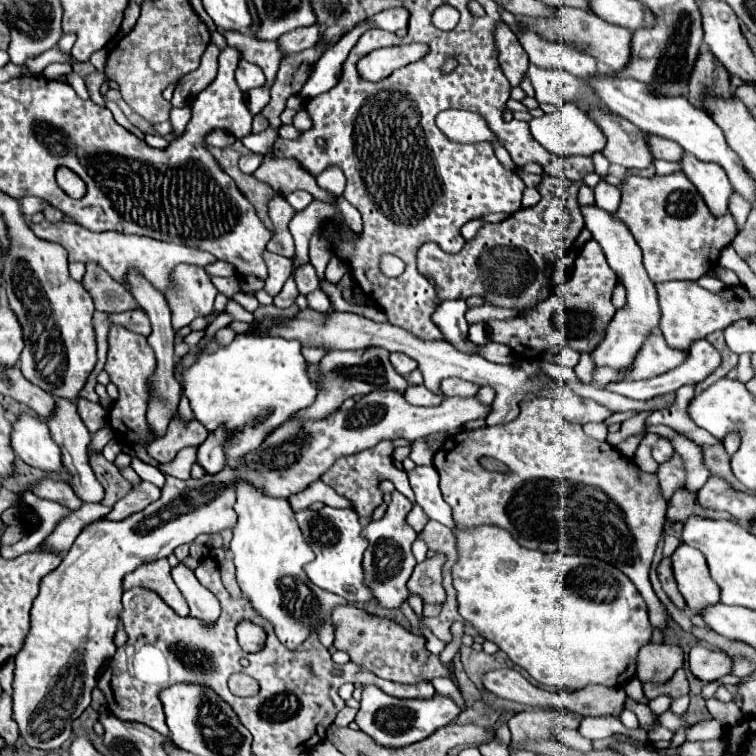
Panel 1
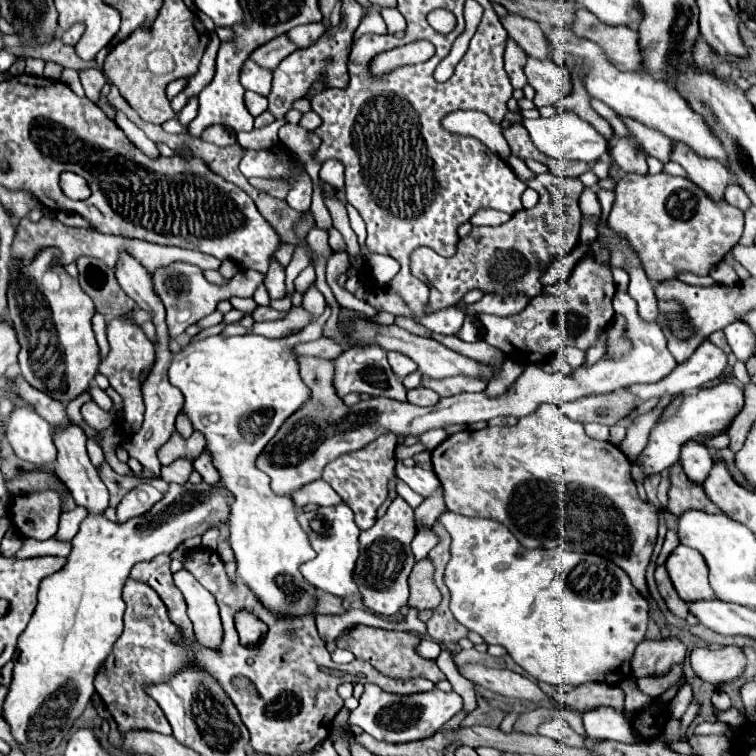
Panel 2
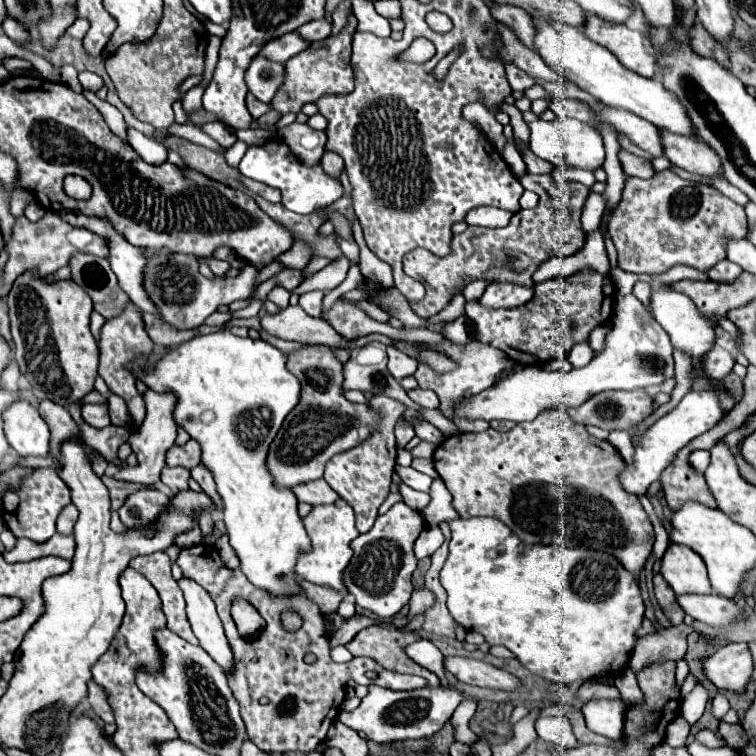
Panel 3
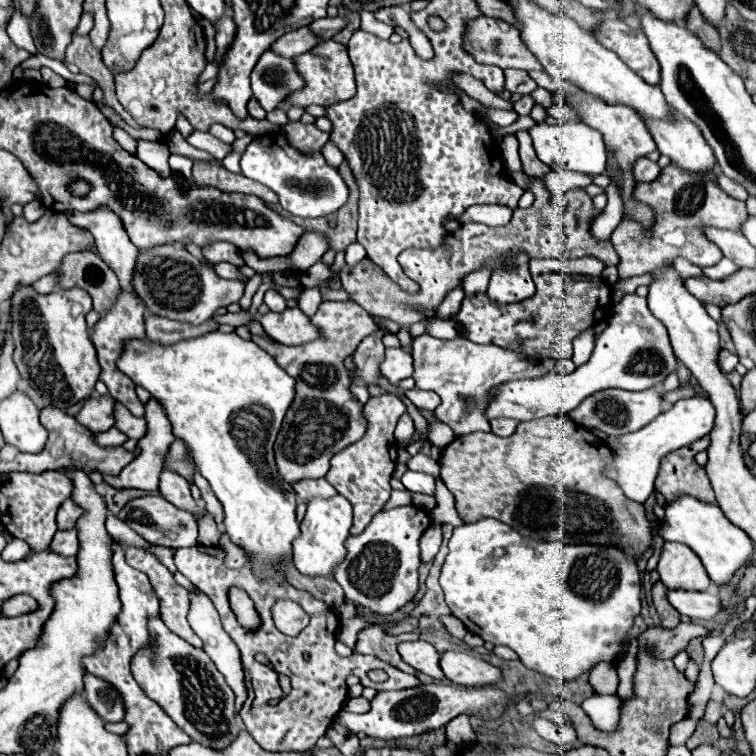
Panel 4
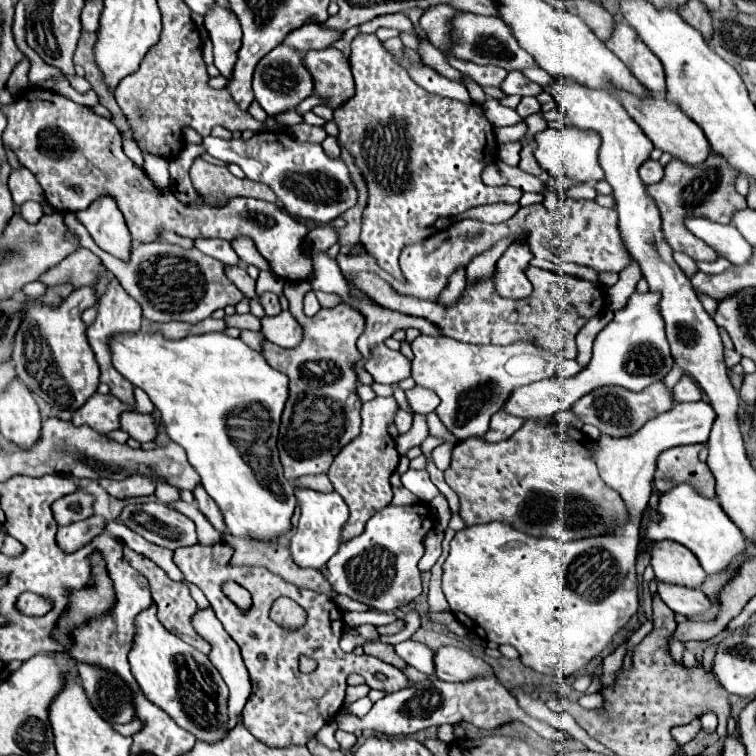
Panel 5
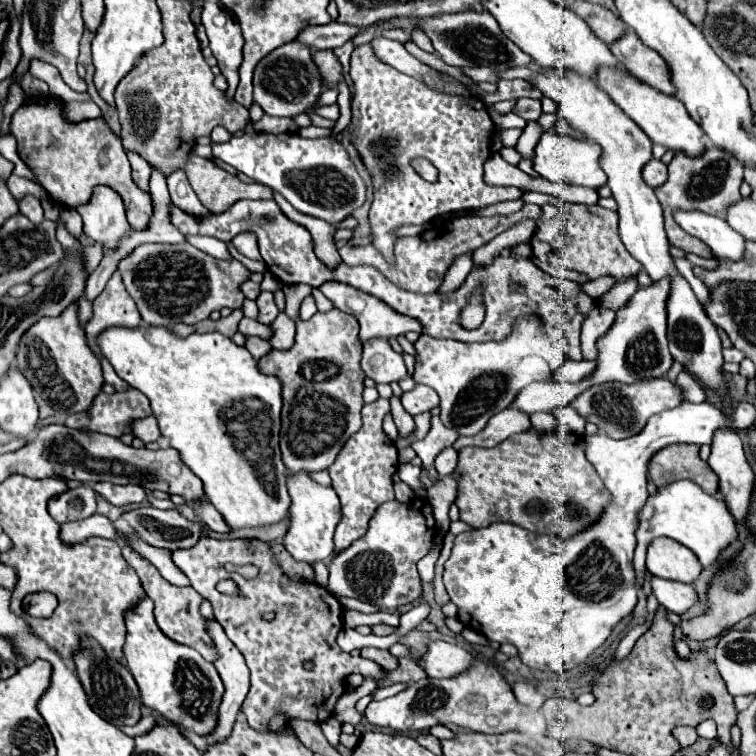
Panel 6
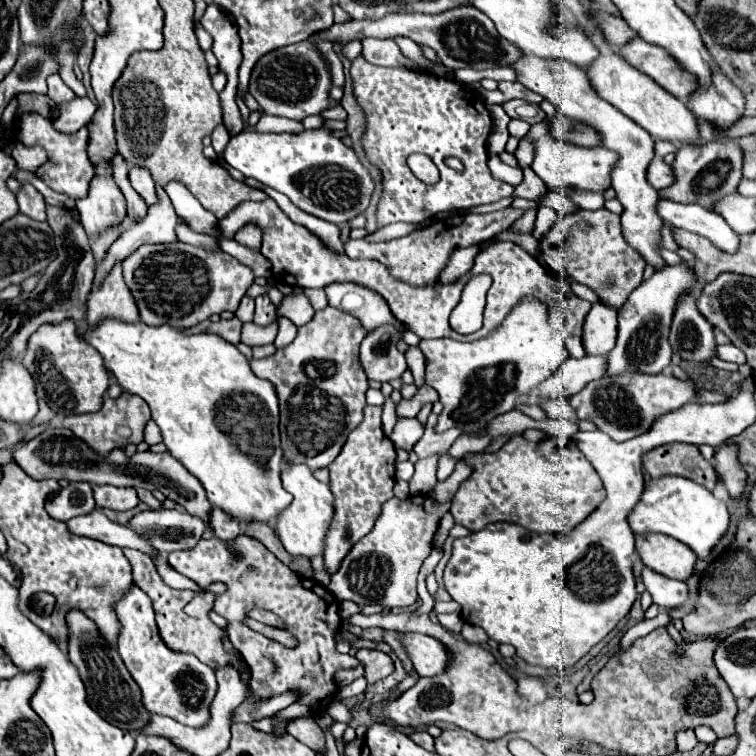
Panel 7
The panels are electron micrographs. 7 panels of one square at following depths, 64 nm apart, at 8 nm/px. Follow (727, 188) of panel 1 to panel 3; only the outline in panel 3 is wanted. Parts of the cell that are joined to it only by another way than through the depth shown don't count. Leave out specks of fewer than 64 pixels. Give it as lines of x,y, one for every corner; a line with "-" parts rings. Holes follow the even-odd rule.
660,130
660,138
662,138
664,156
668,156
672,166
684,168
704,178
722,174
720,158
694,132
682,136
682,134
672,134
668,130

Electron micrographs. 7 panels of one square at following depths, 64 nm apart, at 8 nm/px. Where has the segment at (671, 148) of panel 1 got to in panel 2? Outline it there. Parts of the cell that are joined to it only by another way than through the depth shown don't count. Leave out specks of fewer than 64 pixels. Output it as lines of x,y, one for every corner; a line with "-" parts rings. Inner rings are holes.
620,116
620,120
626,124
630,134
638,140
638,144
642,146
648,156
653,156
664,163
670,161
672,140
668,140
662,132
648,128
644,124
636,126
636,120
632,120
628,116

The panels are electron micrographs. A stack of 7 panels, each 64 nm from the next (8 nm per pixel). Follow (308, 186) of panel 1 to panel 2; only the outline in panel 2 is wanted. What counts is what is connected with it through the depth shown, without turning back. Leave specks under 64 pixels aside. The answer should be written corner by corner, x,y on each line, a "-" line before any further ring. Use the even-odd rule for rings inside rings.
250,178
250,184
260,190
260,192
266,192
278,200
284,200
288,190
290,190
290,184
286,184
284,180
264,180
264,178

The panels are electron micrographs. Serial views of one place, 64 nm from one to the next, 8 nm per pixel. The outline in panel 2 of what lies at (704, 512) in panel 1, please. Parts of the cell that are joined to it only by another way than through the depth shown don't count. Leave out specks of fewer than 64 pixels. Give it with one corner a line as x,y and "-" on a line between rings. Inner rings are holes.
676,462
670,468
670,490
668,490
668,510
676,516
688,508
700,508
704,512
720,512
716,504
712,504
702,488
702,484
694,484
682,470
682,464

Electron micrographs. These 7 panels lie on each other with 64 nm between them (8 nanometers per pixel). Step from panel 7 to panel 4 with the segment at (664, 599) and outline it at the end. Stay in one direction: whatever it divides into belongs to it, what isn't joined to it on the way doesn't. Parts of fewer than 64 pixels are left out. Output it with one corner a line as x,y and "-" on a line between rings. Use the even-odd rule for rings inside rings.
668,590
668,602
684,616
692,620
710,620
718,614
720,600
714,592
688,592
688,590

